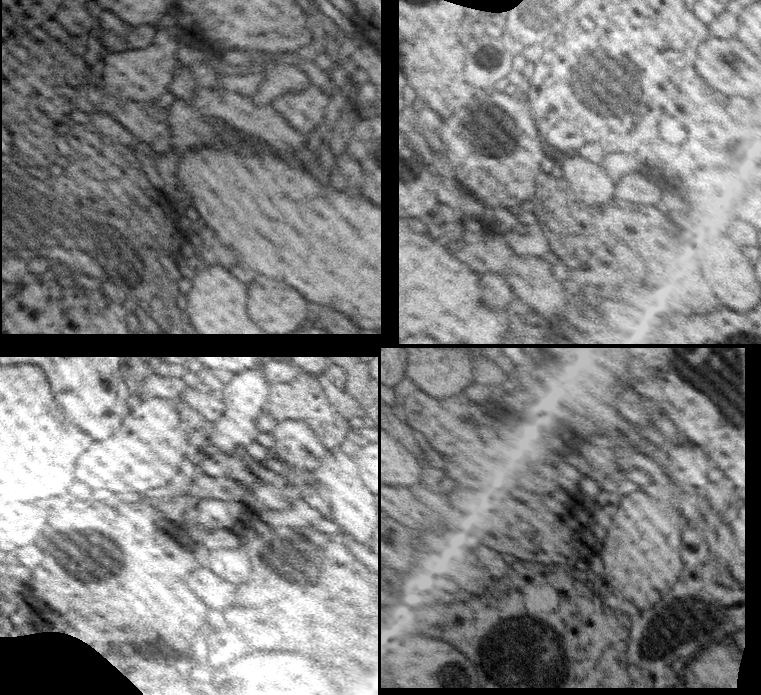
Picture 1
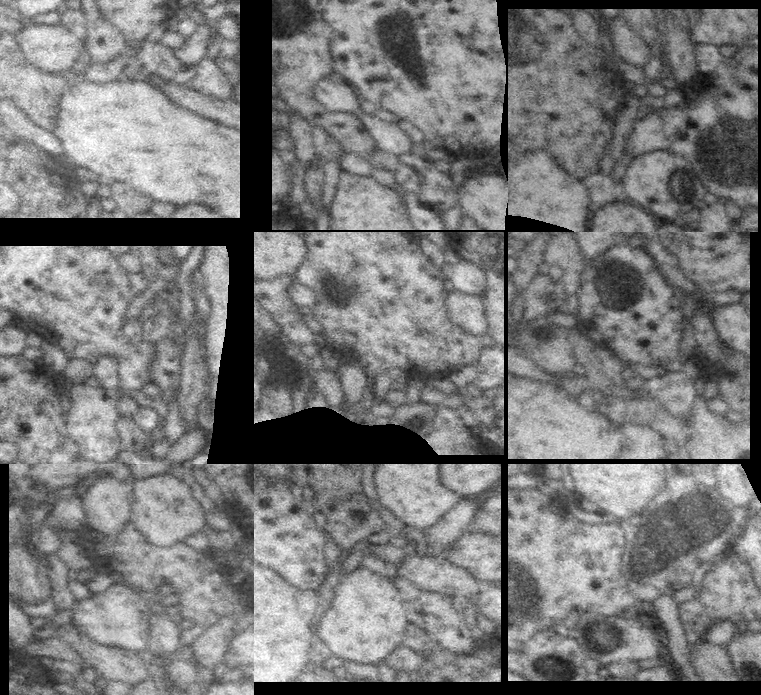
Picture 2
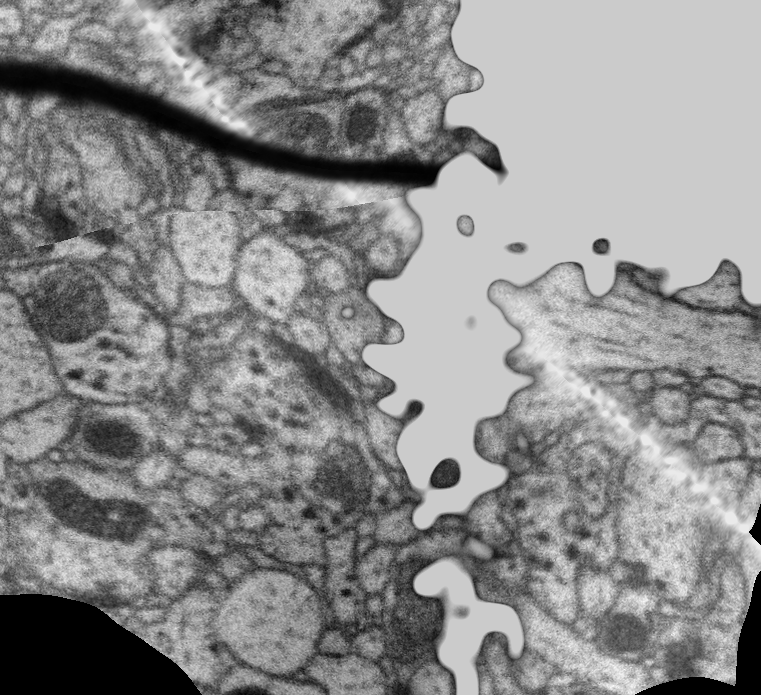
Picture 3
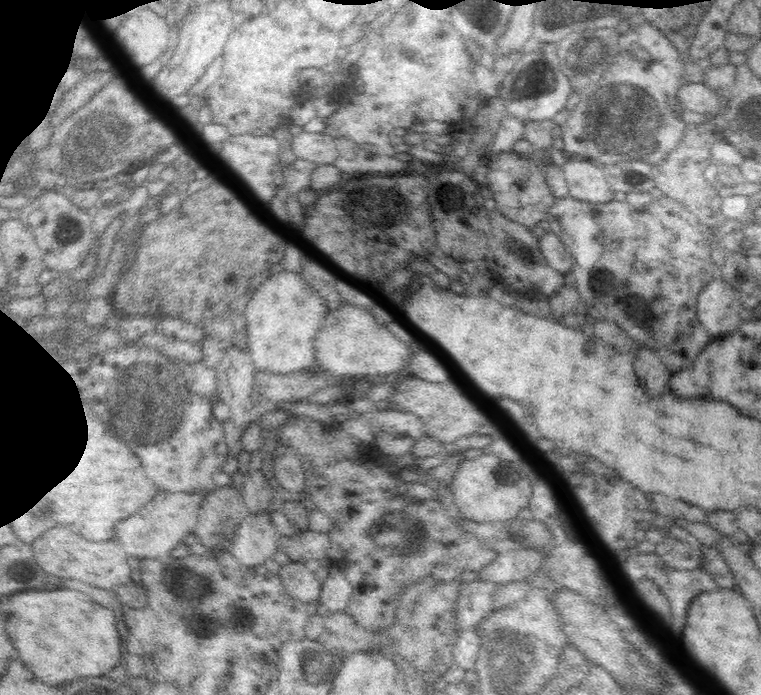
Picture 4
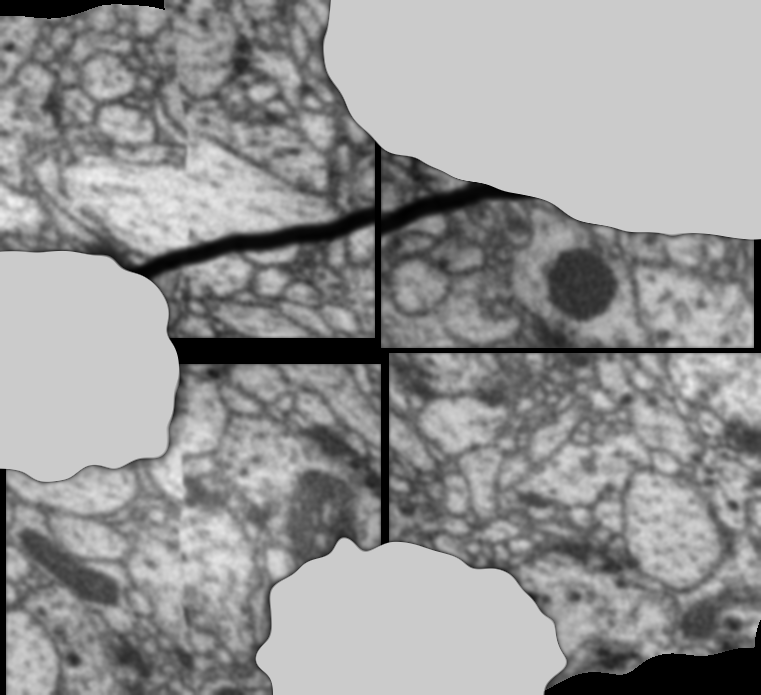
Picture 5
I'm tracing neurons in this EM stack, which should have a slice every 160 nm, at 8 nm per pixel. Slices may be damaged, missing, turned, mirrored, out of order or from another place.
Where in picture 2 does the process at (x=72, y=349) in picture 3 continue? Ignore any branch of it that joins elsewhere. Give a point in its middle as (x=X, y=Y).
(x=269, y=526)

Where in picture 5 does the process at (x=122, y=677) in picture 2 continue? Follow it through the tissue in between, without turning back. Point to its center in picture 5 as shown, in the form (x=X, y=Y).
(x=307, y=368)

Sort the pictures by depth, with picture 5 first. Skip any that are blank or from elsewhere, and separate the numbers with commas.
5, 2, 1, 4, 3

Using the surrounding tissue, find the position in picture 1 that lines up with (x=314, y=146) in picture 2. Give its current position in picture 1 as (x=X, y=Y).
(x=605, y=460)

